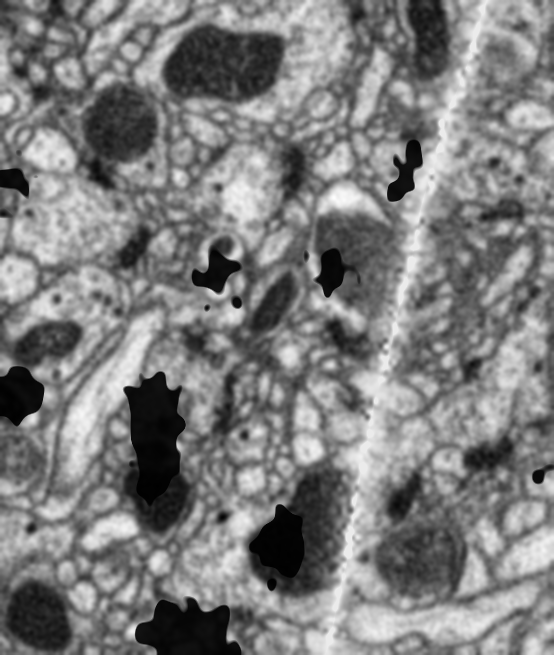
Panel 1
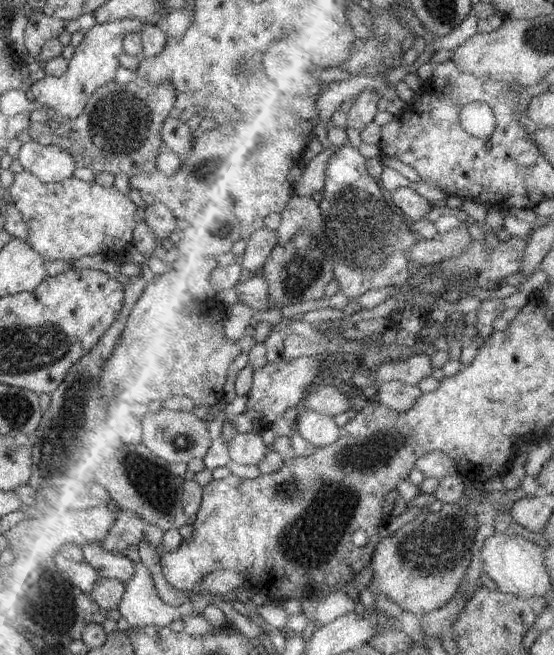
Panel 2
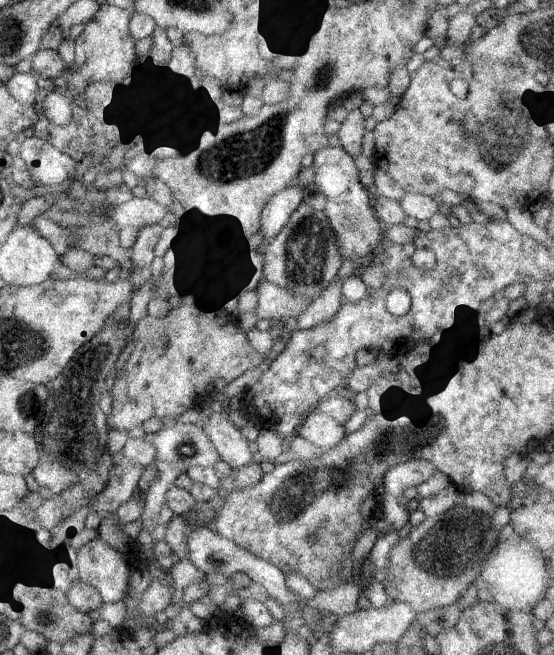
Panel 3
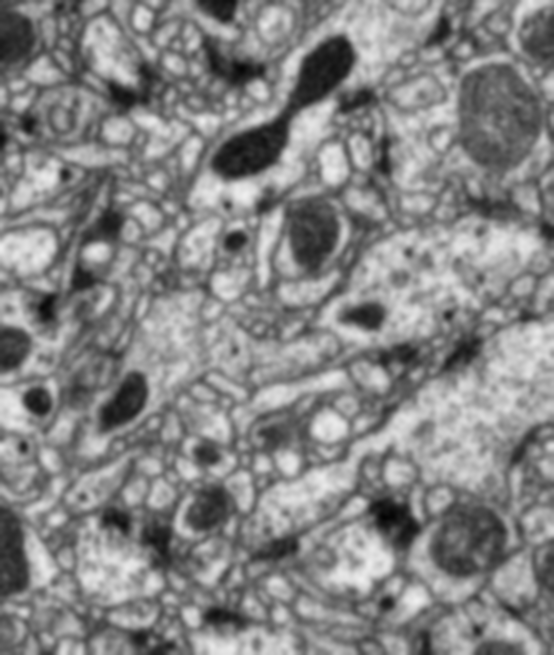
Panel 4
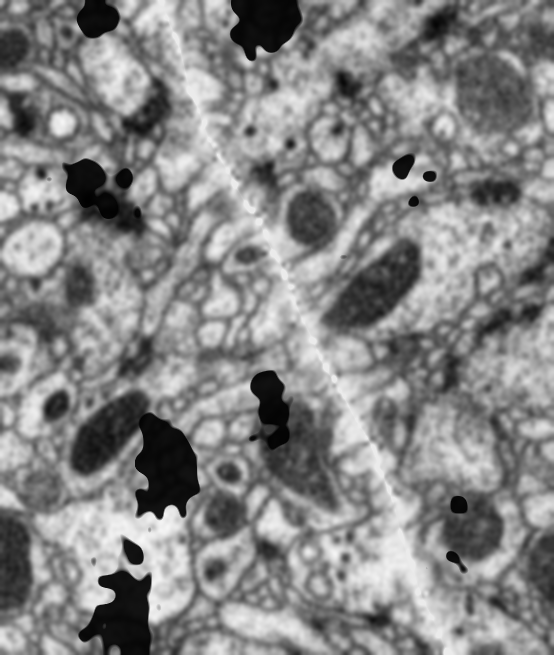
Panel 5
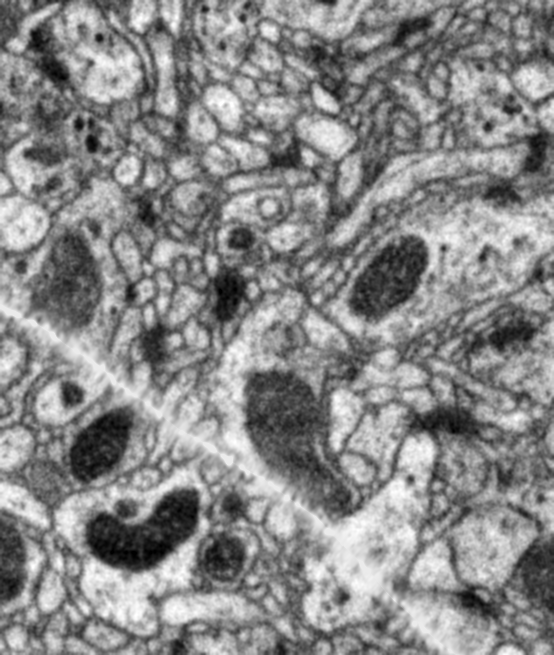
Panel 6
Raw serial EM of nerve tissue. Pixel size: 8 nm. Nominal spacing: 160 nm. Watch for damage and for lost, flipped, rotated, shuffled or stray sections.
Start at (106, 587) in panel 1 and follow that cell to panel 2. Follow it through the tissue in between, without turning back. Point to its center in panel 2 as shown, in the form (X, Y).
(129, 530)

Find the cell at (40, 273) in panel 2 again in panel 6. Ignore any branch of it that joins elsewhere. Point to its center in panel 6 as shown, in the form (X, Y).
(20, 225)

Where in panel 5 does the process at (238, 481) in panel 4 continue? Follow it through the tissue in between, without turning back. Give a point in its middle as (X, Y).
(220, 565)

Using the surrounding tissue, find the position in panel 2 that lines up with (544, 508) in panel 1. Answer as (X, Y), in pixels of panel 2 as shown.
(546, 510)

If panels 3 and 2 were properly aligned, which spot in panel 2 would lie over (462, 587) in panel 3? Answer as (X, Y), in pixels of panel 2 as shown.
(466, 579)

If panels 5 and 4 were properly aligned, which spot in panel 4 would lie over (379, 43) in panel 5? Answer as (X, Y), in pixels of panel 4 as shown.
(383, 53)

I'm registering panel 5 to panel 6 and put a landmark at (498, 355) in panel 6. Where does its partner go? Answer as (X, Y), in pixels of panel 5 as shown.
(502, 352)

